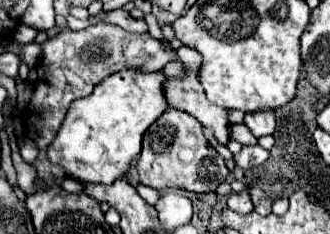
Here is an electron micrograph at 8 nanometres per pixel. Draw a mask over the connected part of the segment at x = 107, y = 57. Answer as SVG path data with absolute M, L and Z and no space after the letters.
M97 24L79 32L65 28L57 38L43 42L43 58L37 66L35 90L29 106L23 110L25 134L39 148L39 156L33 162L33 166L37 168L39 182L51 188L51 186L61 186L61 180L67 178L67 172L61 166L49 162L47 146L57 136L63 116L67 114L67 108L73 100L89 96L103 78L115 72L121 72L125 68L157 72L171 60L177 60L177 52L169 50L165 42L155 40L147 32L145 34L125 32L123 28L113 24Z

